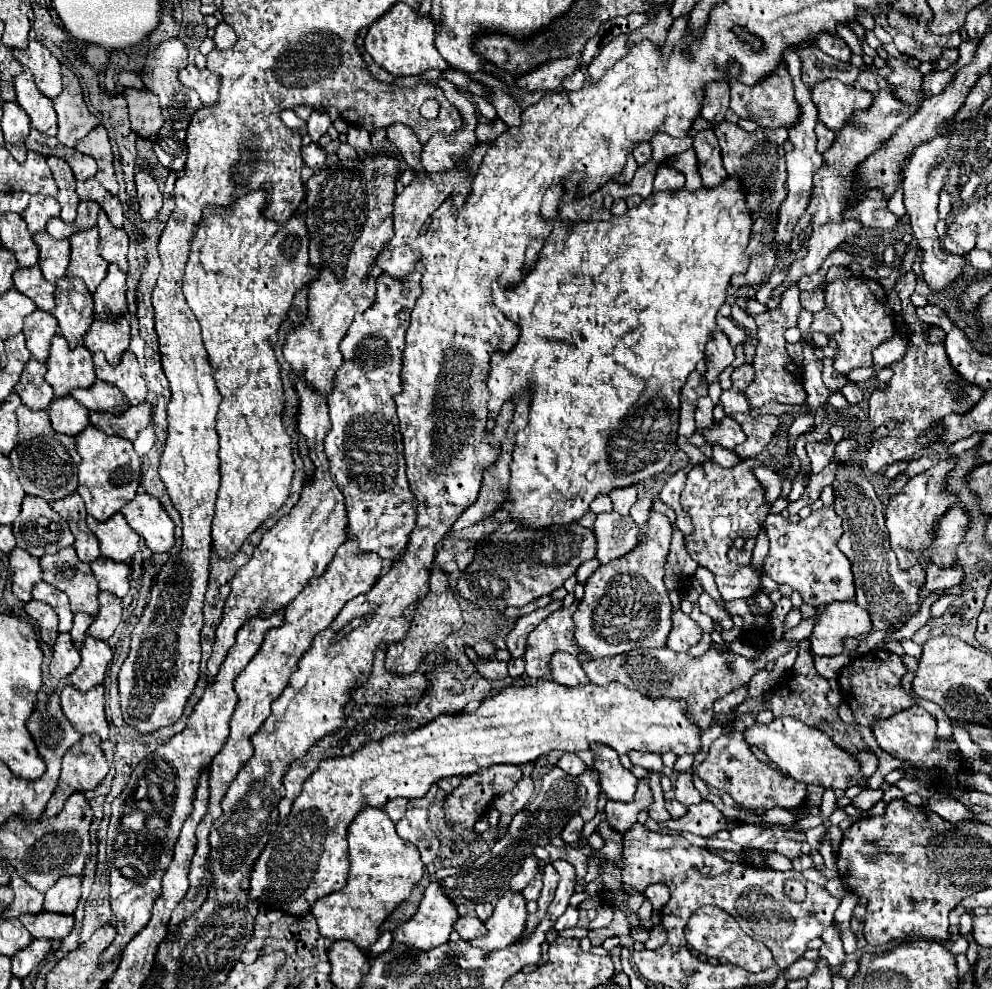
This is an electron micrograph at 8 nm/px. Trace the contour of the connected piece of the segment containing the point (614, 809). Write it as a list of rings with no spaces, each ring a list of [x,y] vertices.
[[[639,778],[637,792],[639,794],[635,796],[633,802],[607,802],[605,804],[605,822],[619,834],[625,834],[637,822],[637,814],[651,804],[649,794],[645,794],[645,792],[651,792],[647,778]]]

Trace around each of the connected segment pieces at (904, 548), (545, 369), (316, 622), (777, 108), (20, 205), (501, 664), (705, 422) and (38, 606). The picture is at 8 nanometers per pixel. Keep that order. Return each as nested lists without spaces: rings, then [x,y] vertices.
[[[943,460],[935,466],[931,466],[929,470],[913,476],[907,486],[893,496],[893,500],[887,504],[885,510],[885,526],[889,532],[889,542],[893,546],[893,550],[897,552],[897,560],[899,566],[903,568],[911,568],[917,562],[917,556],[909,550],[921,552],[925,546],[931,546],[931,538],[933,538],[933,530],[935,530],[935,518],[939,518],[939,514],[943,514],[943,510],[947,510],[951,504],[957,502],[955,492],[945,490],[945,476],[955,468],[955,460]]]
[[[727,176],[719,186],[715,188],[699,188],[697,192],[689,192],[687,188],[681,190],[665,190],[665,192],[653,192],[649,198],[643,198],[643,202],[635,208],[629,208],[623,216],[617,216],[609,222],[565,222],[559,218],[557,212],[557,188],[553,186],[545,198],[543,198],[543,218],[551,218],[555,222],[555,228],[547,236],[539,260],[531,274],[523,278],[519,286],[513,286],[509,290],[501,290],[501,286],[493,288],[493,302],[495,306],[519,326],[519,342],[513,346],[507,354],[493,354],[491,358],[491,372],[487,380],[487,388],[491,392],[487,400],[489,408],[489,430],[495,414],[499,414],[499,408],[503,402],[513,400],[517,394],[525,392],[527,388],[533,388],[531,394],[531,408],[529,408],[529,424],[527,428],[517,432],[517,444],[515,444],[515,458],[511,462],[511,486],[509,496],[513,502],[507,502],[501,510],[511,514],[517,522],[539,528],[539,526],[551,526],[551,524],[571,524],[577,522],[587,510],[589,504],[595,500],[597,494],[609,494],[613,488],[623,488],[637,484],[645,478],[651,478],[659,472],[663,472],[673,454],[677,452],[677,428],[679,428],[679,392],[687,376],[695,370],[697,362],[703,360],[705,346],[711,340],[713,332],[719,330],[715,316],[717,310],[727,300],[727,288],[731,284],[733,274],[745,274],[751,258],[745,254],[745,248],[751,238],[751,210],[745,202],[745,190],[735,176]]]
[[[349,538],[347,542],[343,542],[343,546],[339,546],[331,564],[327,566],[325,574],[319,578],[313,578],[307,584],[307,590],[303,590],[303,594],[299,594],[299,598],[295,598],[295,602],[291,602],[287,606],[285,624],[279,628],[271,628],[265,634],[261,650],[253,656],[253,660],[237,676],[235,692],[239,696],[239,702],[237,702],[237,708],[235,708],[233,718],[231,718],[231,734],[227,738],[223,750],[211,762],[211,778],[209,778],[211,798],[209,798],[207,814],[197,826],[197,848],[195,848],[195,856],[193,856],[191,868],[189,868],[189,882],[191,884],[189,884],[189,892],[185,894],[185,898],[173,910],[173,916],[169,922],[169,932],[175,932],[177,924],[187,916],[185,908],[199,908],[207,898],[207,890],[209,890],[209,882],[211,882],[211,872],[207,870],[207,854],[211,852],[211,846],[207,840],[209,828],[215,822],[215,818],[221,816],[221,804],[219,804],[221,798],[227,794],[227,788],[235,780],[241,766],[253,754],[253,746],[249,742],[249,736],[253,736],[259,730],[259,726],[263,726],[263,722],[269,718],[271,702],[283,692],[283,686],[287,686],[289,676],[297,670],[299,660],[309,650],[313,638],[335,620],[335,616],[341,612],[341,608],[349,600],[353,600],[359,594],[365,594],[373,588],[373,584],[377,582],[377,578],[383,572],[383,564],[385,562],[379,554],[359,550],[359,544],[355,538]]]
[[[781,62],[779,70],[767,78],[767,82],[761,82],[759,86],[743,86],[741,82],[735,80],[735,76],[739,76],[739,66],[731,66],[729,70],[731,76],[731,104],[729,108],[739,116],[739,118],[747,118],[759,126],[767,126],[767,128],[791,128],[799,122],[801,116],[801,108],[793,96],[793,82],[791,76],[787,72],[787,64]]]
[[[25,192],[11,194],[11,212],[19,212],[21,214],[25,210],[27,202],[29,202],[29,194],[25,194]]]
[[[489,658],[487,662],[477,664],[477,670],[479,670],[481,676],[487,678],[487,680],[501,680],[501,678],[507,678],[507,662],[505,662],[505,660]]]
[[[709,396],[699,400],[699,408],[695,412],[695,420],[697,420],[697,432],[709,428],[713,424],[713,402]]]
[[[31,600],[25,604],[25,612],[37,622],[41,640],[49,648],[53,648],[55,638],[57,638],[57,614],[55,614],[55,610],[51,610],[51,606],[47,606],[45,602]]]

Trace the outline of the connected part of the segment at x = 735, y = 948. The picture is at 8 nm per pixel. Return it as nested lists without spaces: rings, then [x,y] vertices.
[[[701,906],[699,910],[695,910],[685,926],[685,938],[695,952],[703,952],[709,958],[719,958],[719,960],[725,958],[727,962],[743,966],[749,972],[761,972],[775,966],[775,958],[771,950],[763,942],[747,936],[739,928],[737,920],[717,906]]]

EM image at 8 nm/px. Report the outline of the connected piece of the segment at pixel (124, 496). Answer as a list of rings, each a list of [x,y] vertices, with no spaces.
[[[87,426],[83,432],[79,432],[75,442],[81,456],[77,492],[83,496],[87,514],[101,522],[109,520],[115,512],[119,512],[127,502],[135,498],[141,476],[141,458],[133,450],[131,442],[119,436],[107,436],[95,426]]]

